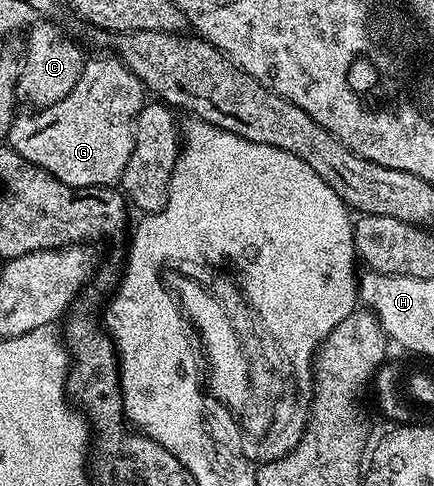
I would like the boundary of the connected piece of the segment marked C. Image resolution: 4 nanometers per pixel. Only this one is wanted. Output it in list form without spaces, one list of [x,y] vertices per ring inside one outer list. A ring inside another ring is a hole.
[[[45,20],[31,27],[26,34],[26,60],[22,68],[22,76],[18,80],[18,94],[29,102],[32,108],[47,108],[58,104],[78,84],[84,71],[86,53],[56,23],[56,20]]]

